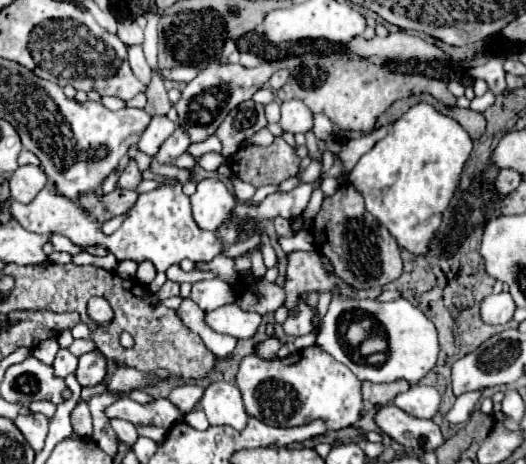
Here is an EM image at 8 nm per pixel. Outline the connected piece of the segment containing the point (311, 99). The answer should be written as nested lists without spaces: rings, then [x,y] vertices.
[[[334,54],[334,56],[318,56],[318,58],[308,56],[306,62],[302,62],[302,66],[290,72],[286,86],[278,90],[278,98],[280,100],[300,98],[314,114],[318,112],[326,114],[342,130],[370,132],[376,120],[390,108],[392,102],[422,92],[432,94],[436,100],[444,102],[446,106],[456,106],[456,96],[448,90],[446,82],[442,80],[416,76],[416,74],[394,74],[384,66],[372,64],[368,60]]]

